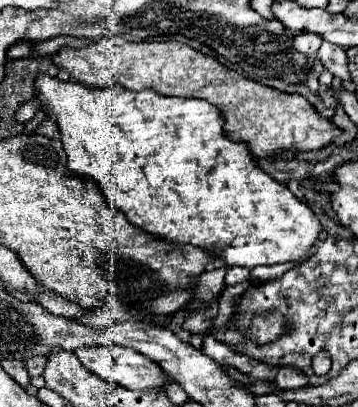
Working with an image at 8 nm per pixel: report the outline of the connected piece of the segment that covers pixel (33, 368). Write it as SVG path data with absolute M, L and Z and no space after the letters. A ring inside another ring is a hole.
M30 357L30 359L24 359L24 365L26 365L30 377L40 375L42 369L44 369L44 363L46 363L46 357Z

